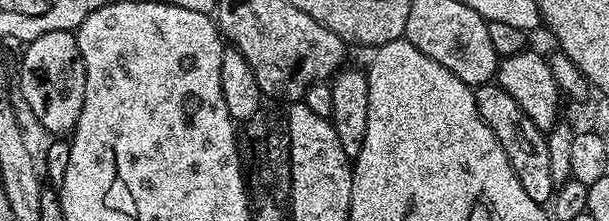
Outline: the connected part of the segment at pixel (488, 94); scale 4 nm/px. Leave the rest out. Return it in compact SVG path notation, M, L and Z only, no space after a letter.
M497 82L482 84L474 89L474 97L480 118L484 118L492 134L496 134L496 142L504 146L504 154L508 154L508 162L512 162L512 170L516 170L516 178L520 178L528 198L537 204L549 205L554 199L556 185L551 175L551 159L548 158L547 133L534 126L528 114L520 110L512 94L508 94L508 90L501 88Z

